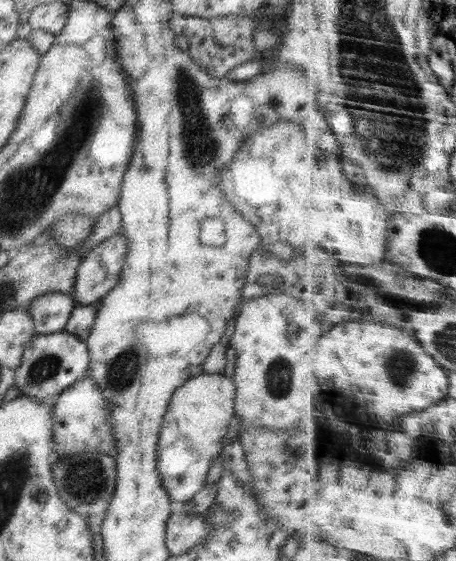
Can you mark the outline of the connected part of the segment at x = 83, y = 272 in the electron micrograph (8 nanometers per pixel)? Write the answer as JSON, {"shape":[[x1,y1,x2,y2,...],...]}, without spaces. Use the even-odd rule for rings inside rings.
{"shape":[[122,232,88,246,77,267,74,302,85,305,99,302,119,282,127,253,128,242]]}

